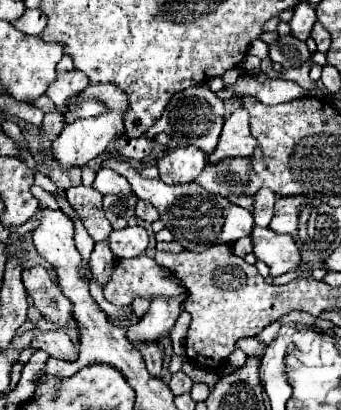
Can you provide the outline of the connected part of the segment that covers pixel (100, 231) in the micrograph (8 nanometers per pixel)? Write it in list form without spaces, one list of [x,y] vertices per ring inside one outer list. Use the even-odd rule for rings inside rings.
[[[83,185],[71,187],[69,191],[65,191],[65,195],[67,195],[71,207],[81,217],[81,221],[83,221],[85,229],[89,231],[89,235],[95,241],[107,239],[109,233],[113,231],[113,227],[109,225],[109,221],[103,213],[103,207],[101,207],[103,195],[99,191],[95,191],[93,187],[83,187]]]

